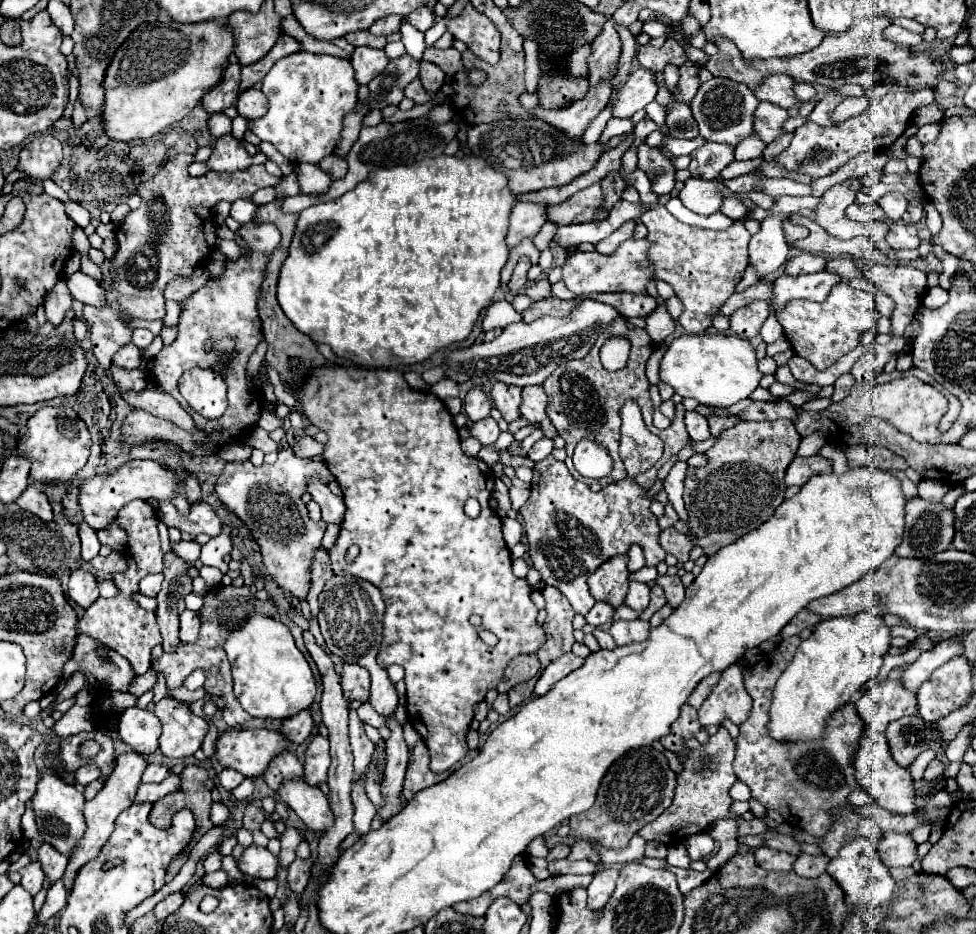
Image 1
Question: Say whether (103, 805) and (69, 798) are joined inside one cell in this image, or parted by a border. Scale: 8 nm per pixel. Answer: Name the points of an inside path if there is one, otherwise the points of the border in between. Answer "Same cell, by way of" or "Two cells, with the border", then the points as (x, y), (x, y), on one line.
Two cells, with the border (68, 857), (70, 857), (73, 849), (77, 847), (78, 840), (82, 839), (86, 831), (86, 821), (83, 813), (85, 801)

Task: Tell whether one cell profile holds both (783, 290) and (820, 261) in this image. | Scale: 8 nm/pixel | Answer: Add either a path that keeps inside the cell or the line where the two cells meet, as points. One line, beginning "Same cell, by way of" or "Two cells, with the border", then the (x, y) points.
Two cells, with the border (785, 273), (788, 276), (794, 277), (802, 274), (818, 273), (826, 269)

